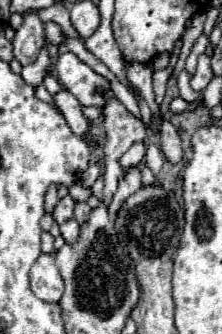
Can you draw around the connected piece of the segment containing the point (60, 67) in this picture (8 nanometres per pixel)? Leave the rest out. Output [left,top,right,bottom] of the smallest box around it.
[54,52,110,106]

